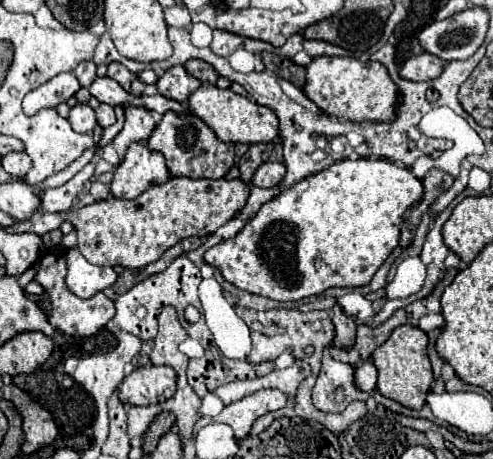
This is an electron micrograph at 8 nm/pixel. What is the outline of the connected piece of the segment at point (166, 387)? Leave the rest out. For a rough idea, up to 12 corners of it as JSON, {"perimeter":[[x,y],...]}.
{"perimeter":[[144,365],[124,377],[120,399],[152,405],[176,393],[176,373]]}

